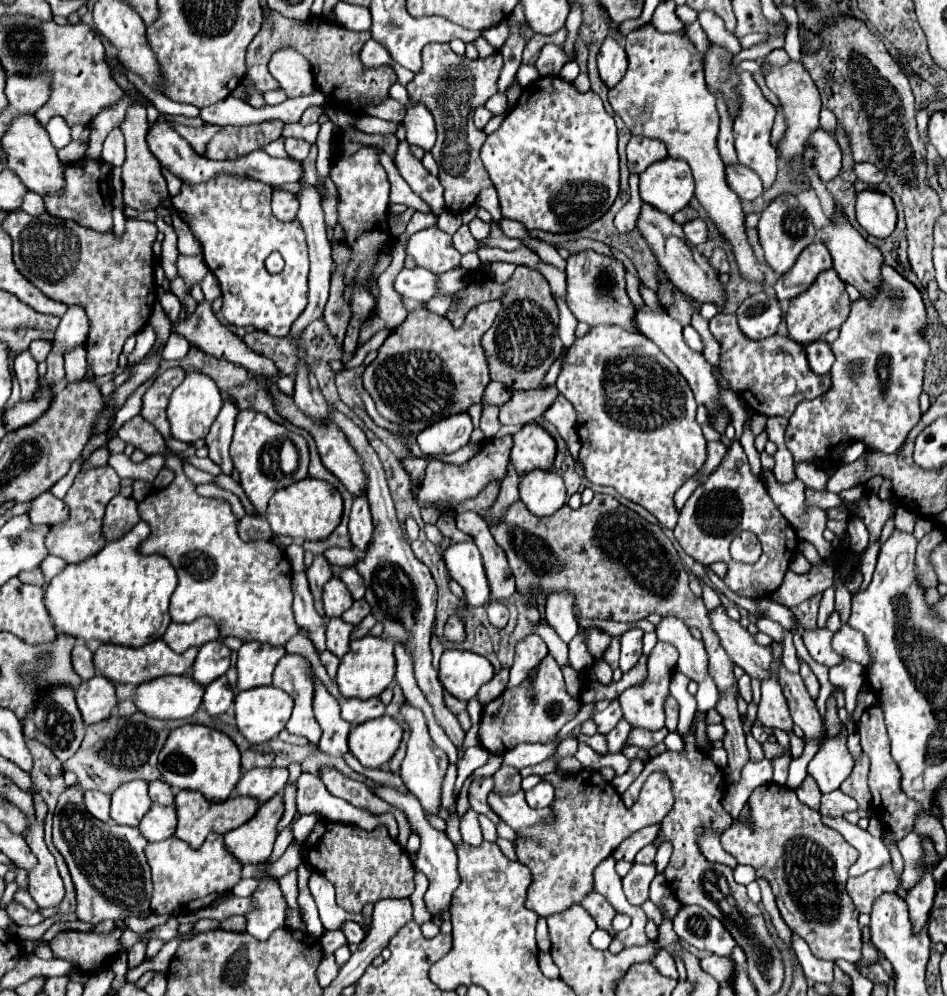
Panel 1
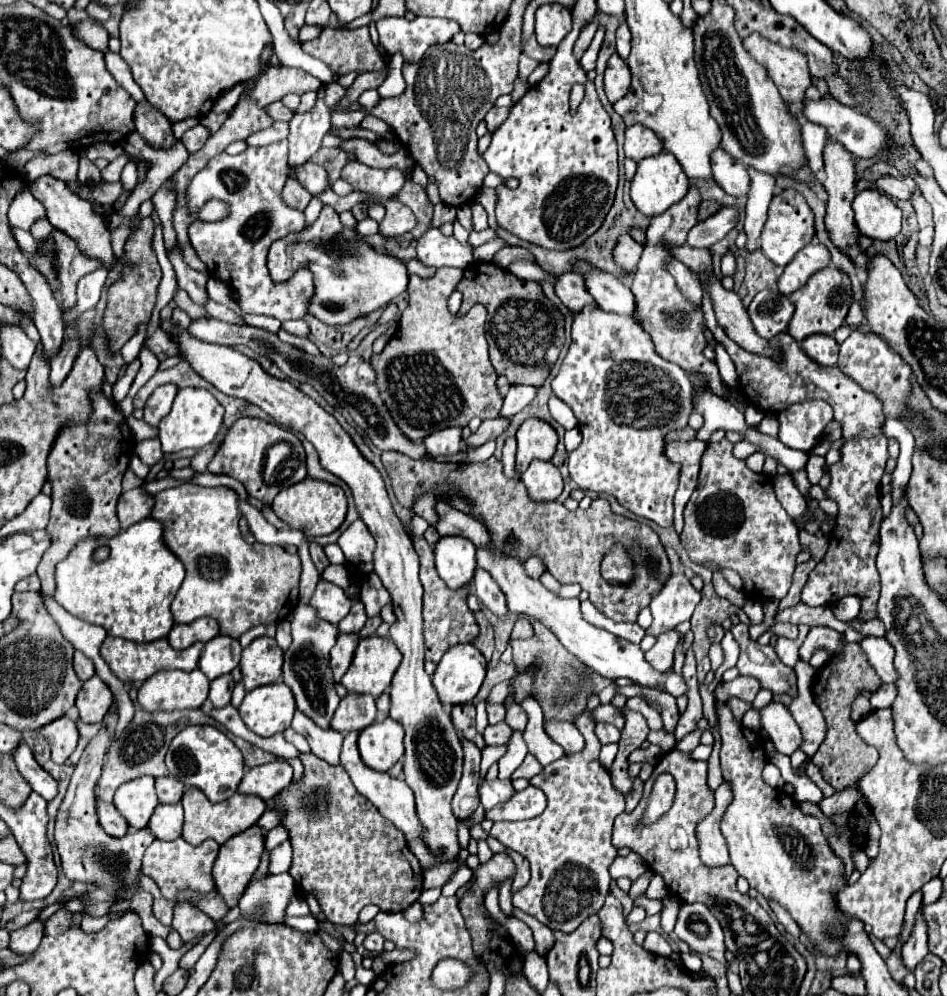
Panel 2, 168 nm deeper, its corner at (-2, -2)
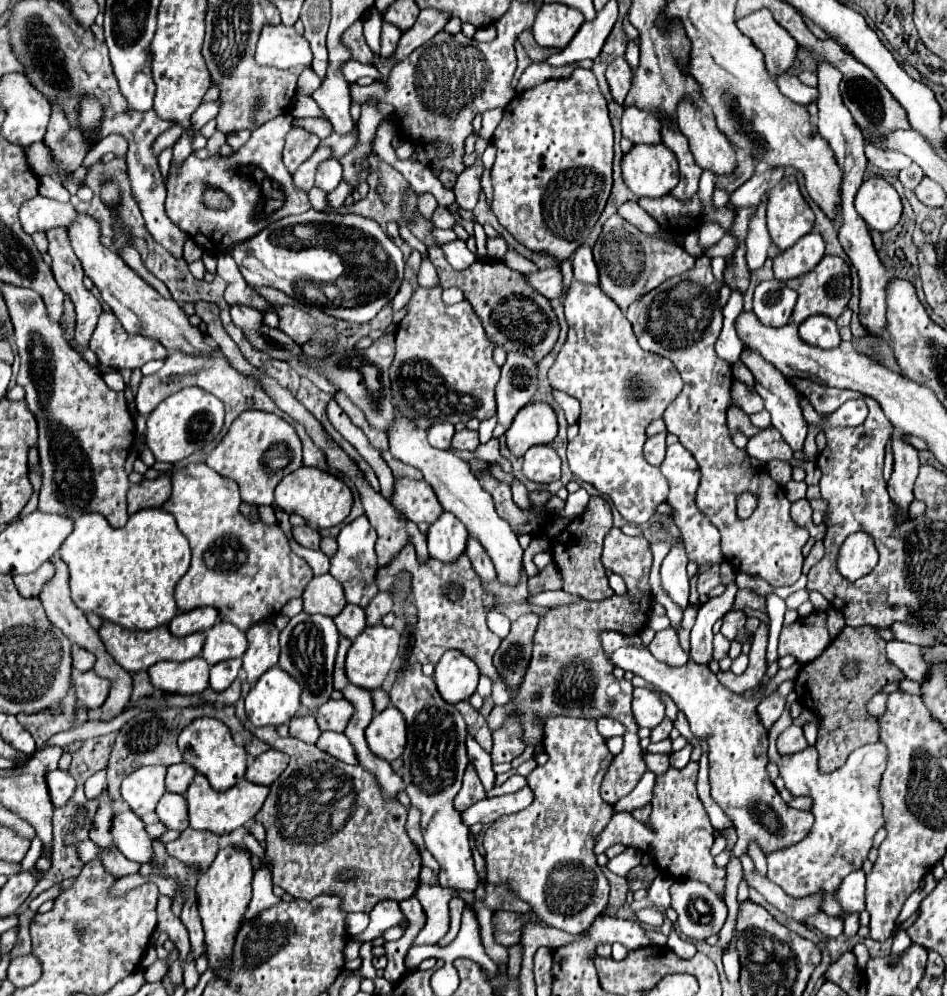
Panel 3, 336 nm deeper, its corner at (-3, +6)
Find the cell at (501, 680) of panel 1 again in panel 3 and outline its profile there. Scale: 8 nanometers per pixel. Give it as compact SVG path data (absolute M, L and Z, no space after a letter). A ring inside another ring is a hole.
M554 562L542 568L536 576L528 578L530 594L538 594L542 590L562 590L562 574Z

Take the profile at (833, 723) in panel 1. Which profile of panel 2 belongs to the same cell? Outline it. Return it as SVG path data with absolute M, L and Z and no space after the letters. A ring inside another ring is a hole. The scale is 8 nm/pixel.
M847 644L843 658L841 660L831 658L827 666L831 666L831 676L827 678L827 686L823 684L821 676L817 676L813 686L815 702L827 720L827 736L819 746L813 762L821 766L825 778L831 782L835 790L845 790L853 782L857 782L865 774L865 770L873 768L873 764L877 764L879 758L877 750L873 746L865 746L865 742L861 742L861 738L857 736L855 722L851 720L851 702L861 688L875 692L881 686L881 680L877 680L877 674L873 674L873 668L867 664L867 658L865 654L861 654L858 644Z

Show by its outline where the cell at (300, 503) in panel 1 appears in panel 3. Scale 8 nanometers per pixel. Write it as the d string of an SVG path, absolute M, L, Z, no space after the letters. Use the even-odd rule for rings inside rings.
M302 466L280 480L274 492L274 504L278 504L288 514L304 516L308 524L314 524L318 528L332 528L344 522L344 518L350 514L352 492L338 476L332 476L330 472L324 472L320 468Z

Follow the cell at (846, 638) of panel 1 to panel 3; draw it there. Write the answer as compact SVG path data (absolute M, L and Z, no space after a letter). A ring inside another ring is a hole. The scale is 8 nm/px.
M888 642L886 646L886 656L892 664L896 664L906 678L916 680L916 682L926 682L928 678L928 662L924 660L924 650L920 646L914 644L906 644L906 642Z

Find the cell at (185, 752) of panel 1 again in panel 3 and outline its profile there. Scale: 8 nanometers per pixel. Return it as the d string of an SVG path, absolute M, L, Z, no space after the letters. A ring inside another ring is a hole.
M198 718L192 724L188 724L178 736L178 746L184 756L184 762L194 766L198 772L202 772L214 790L220 790L220 792L228 790L238 780L244 778L248 754L246 754L244 746L238 746L232 740L228 726L216 718Z

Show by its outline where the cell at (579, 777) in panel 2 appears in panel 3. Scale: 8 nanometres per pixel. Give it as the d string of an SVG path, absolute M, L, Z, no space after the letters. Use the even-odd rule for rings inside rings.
M550 718L544 726L542 746L548 754L548 762L534 768L534 772L530 772L526 778L528 786L534 792L534 802L522 812L498 818L498 822L494 822L484 832L484 860L488 882L500 884L510 880L518 898L530 902L532 912L540 916L546 924L570 934L582 934L590 928L594 918L604 912L608 904L610 886L600 866L596 864L592 848L594 838L606 828L606 822L610 822L612 818L612 806L606 804L600 796L600 782L612 762L612 754L606 746L606 738L602 738L596 730L596 720L586 718Z

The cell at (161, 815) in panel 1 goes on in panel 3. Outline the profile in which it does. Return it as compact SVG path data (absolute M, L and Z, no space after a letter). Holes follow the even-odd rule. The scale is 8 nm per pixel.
M166 792L162 800L156 806L156 814L162 824L166 824L170 830L186 830L188 824L188 806L182 794L170 794Z

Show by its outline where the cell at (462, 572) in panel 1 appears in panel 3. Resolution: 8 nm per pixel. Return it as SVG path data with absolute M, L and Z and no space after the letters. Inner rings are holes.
M442 512L426 532L430 556L440 562L454 562L466 550L466 532L466 526L462 526L454 514Z

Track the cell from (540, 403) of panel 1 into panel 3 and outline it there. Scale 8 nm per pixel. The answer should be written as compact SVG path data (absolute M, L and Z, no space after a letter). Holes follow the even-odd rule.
M468 428L462 432L456 432L450 444L450 448L454 450L476 450L476 446L478 446L478 432Z

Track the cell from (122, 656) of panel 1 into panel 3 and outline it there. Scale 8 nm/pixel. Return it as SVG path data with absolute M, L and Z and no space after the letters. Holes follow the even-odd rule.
M104 620L102 626L98 628L100 638L104 642L104 646L108 648L108 652L114 656L114 660L128 672L140 672L140 670L148 670L152 664L160 662L160 660L190 660L194 656L198 656L202 652L206 634L204 632L194 632L188 636L172 636L168 626L158 626L154 630L146 630L146 632L138 632L138 630L126 630L120 624L108 622Z

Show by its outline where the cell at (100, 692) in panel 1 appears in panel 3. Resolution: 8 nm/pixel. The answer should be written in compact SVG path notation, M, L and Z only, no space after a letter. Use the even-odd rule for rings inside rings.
M90 670L90 672L74 674L74 688L76 688L78 702L82 706L100 708L108 698L110 682L106 678L100 678L94 670Z

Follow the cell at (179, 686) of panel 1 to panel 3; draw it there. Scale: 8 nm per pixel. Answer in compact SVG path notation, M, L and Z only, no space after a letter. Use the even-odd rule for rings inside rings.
M202 656L184 662L164 660L150 666L148 674L156 690L166 694L200 694L209 687L210 665Z

